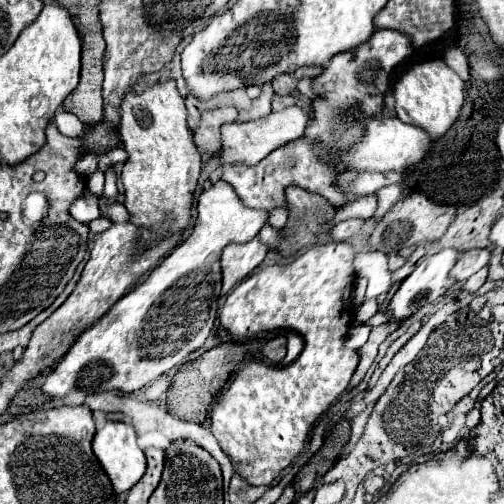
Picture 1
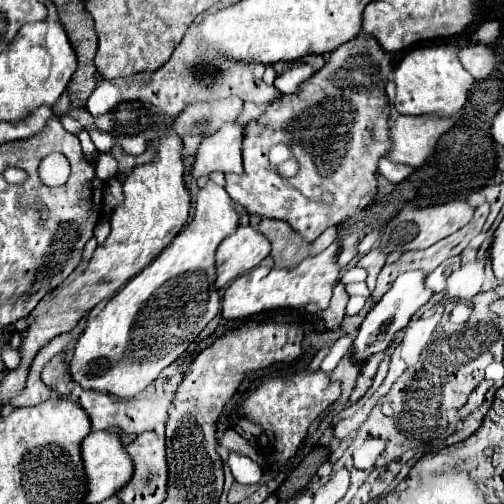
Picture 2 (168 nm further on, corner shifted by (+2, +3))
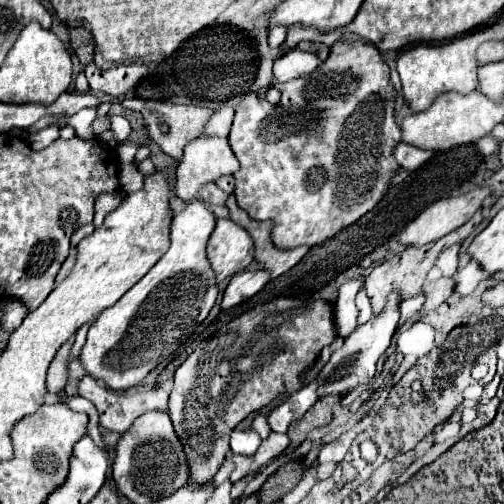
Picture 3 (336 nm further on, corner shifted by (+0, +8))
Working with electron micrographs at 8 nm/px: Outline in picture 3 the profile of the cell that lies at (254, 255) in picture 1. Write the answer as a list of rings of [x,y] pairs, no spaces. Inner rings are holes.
[[[219,220],[207,244],[207,258],[217,274],[217,282],[245,270],[255,258],[251,234],[233,220]]]

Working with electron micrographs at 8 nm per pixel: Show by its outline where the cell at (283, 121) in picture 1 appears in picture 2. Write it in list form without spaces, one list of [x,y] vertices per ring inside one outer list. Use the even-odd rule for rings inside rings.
[[[235,121],[225,123],[217,133],[205,137],[195,153],[195,163],[191,165],[193,179],[209,175],[213,171],[221,173],[243,173],[241,165],[241,137],[243,125]]]

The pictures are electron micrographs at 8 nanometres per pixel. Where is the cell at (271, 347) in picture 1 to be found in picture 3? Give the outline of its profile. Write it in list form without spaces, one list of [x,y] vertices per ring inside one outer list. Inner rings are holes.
[[[275,298],[221,326],[209,340],[201,342],[193,350],[193,354],[177,368],[175,386],[169,396],[169,416],[173,420],[175,434],[187,452],[187,462],[191,464],[187,480],[189,486],[203,486],[213,480],[229,452],[231,430],[247,418],[247,414],[269,406],[281,394],[297,392],[303,386],[299,378],[301,372],[315,362],[321,348],[331,344],[333,338],[335,322],[327,300],[301,302],[293,298]]]

